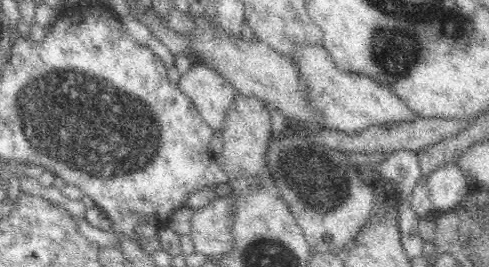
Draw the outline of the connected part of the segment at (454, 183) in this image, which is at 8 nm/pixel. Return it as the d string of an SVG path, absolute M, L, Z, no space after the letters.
M455 164L443 166L431 174L427 193L435 216L454 210L473 190L471 179Z

